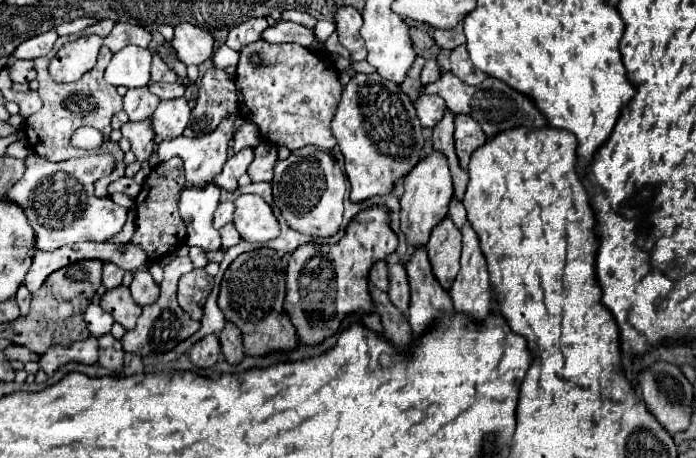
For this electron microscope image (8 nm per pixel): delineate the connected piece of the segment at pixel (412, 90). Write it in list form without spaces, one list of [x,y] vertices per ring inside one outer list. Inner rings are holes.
[[[417,56],[417,62],[413,64],[411,72],[407,74],[407,80],[401,84],[401,90],[413,100],[413,104],[415,104],[417,98],[421,96],[421,88],[423,88],[423,84],[421,84],[421,80],[419,80],[419,74],[421,74],[423,64],[425,64],[425,60],[423,60],[421,56]]]

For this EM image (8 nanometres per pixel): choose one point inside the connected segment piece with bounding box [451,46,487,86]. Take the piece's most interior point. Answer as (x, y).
(461, 66)

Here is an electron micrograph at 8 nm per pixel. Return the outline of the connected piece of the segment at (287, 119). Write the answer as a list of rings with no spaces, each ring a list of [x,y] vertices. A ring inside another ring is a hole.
[[[259,40],[243,48],[241,60],[235,72],[235,86],[239,92],[241,118],[257,124],[261,136],[269,140],[271,144],[287,146],[291,150],[297,150],[303,146],[317,146],[323,150],[331,150],[335,146],[331,120],[341,100],[341,84],[339,84],[339,74],[327,54],[315,54],[299,44],[269,44],[265,40]],[[253,56],[259,58],[261,66],[255,66]]]

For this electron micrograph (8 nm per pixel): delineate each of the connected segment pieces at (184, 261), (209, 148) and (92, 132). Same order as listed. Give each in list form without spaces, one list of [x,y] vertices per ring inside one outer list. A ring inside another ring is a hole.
[[[173,256],[171,262],[167,262],[163,266],[165,270],[165,278],[161,282],[161,296],[157,300],[157,304],[153,306],[145,306],[143,314],[137,320],[137,326],[129,332],[125,332],[125,336],[121,338],[123,350],[129,354],[137,354],[137,356],[149,356],[149,354],[165,354],[169,350],[173,350],[179,342],[187,340],[191,334],[195,334],[199,330],[199,322],[191,320],[191,316],[187,316],[187,312],[183,312],[177,304],[177,282],[183,274],[193,270],[193,264],[189,260],[189,256]]]
[[[239,114],[229,116],[215,132],[211,132],[209,136],[199,136],[199,138],[187,138],[187,136],[179,136],[175,140],[163,140],[157,148],[157,156],[159,162],[163,162],[165,158],[173,158],[179,156],[185,162],[185,182],[195,186],[195,188],[205,188],[207,184],[215,182],[215,176],[223,170],[223,164],[227,160],[227,148],[229,148],[229,140],[233,138],[233,122],[239,118]]]
[[[83,126],[83,128],[77,128],[73,132],[71,144],[79,146],[79,148],[85,148],[85,150],[97,150],[103,144],[103,134],[99,130],[95,130],[95,128]]]

